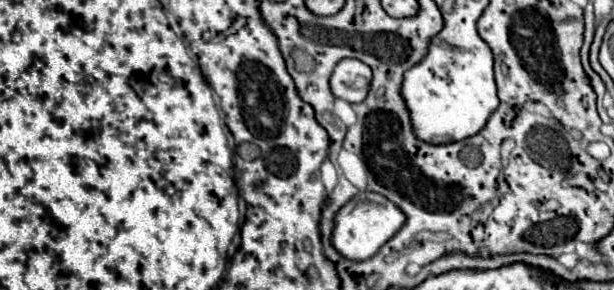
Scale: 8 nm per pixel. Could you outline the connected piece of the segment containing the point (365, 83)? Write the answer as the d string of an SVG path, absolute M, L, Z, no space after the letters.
M345 59L335 65L329 83L335 97L347 103L361 103L369 93L371 77L371 69L363 61Z

